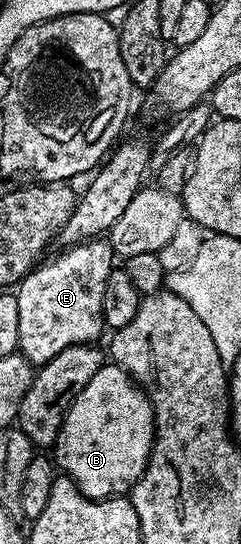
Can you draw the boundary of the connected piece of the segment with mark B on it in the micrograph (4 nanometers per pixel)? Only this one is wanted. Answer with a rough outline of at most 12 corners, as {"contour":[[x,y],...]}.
{"contour":[[102,364],[51,447],[87,497],[121,496],[145,471],[148,394]]}

